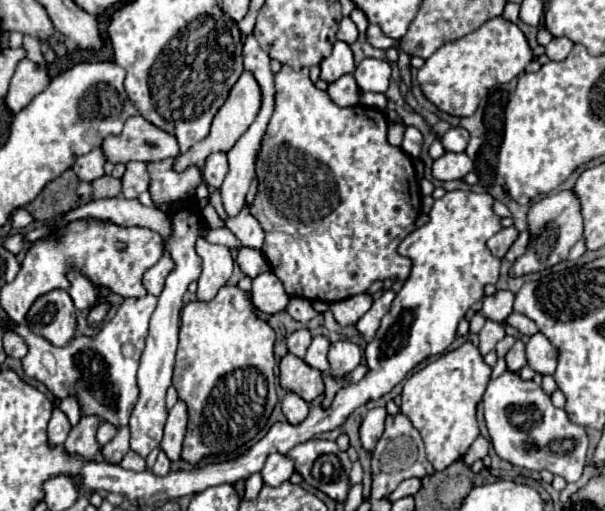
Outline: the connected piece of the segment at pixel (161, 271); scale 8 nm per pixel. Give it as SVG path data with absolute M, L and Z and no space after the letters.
M164 251L162 259L144 273L142 283L144 283L144 287L148 289L148 293L150 293L150 295L160 295L160 293L162 293L162 287L164 287L164 281L166 281L166 277L168 277L172 271L174 271L174 261L172 261L172 257L168 255L168 251Z

